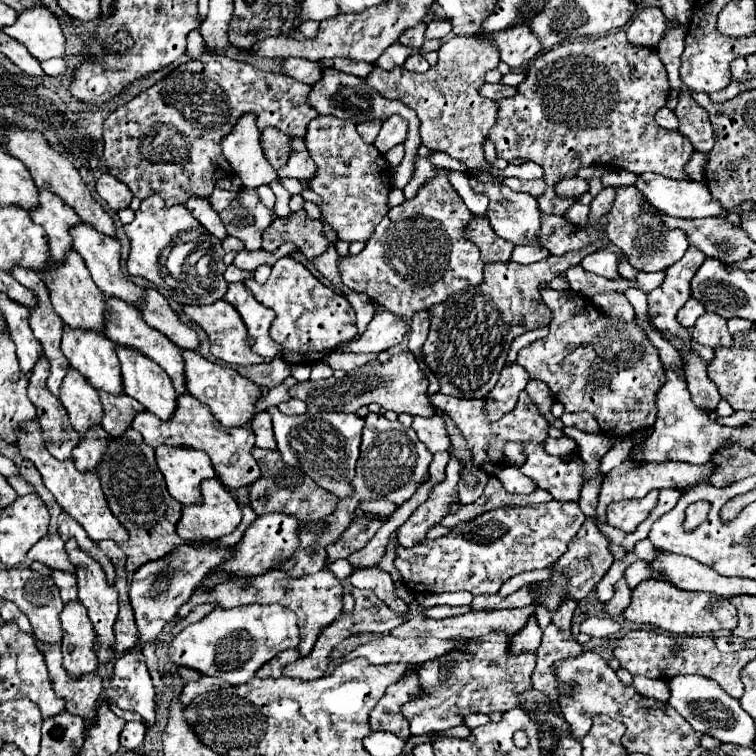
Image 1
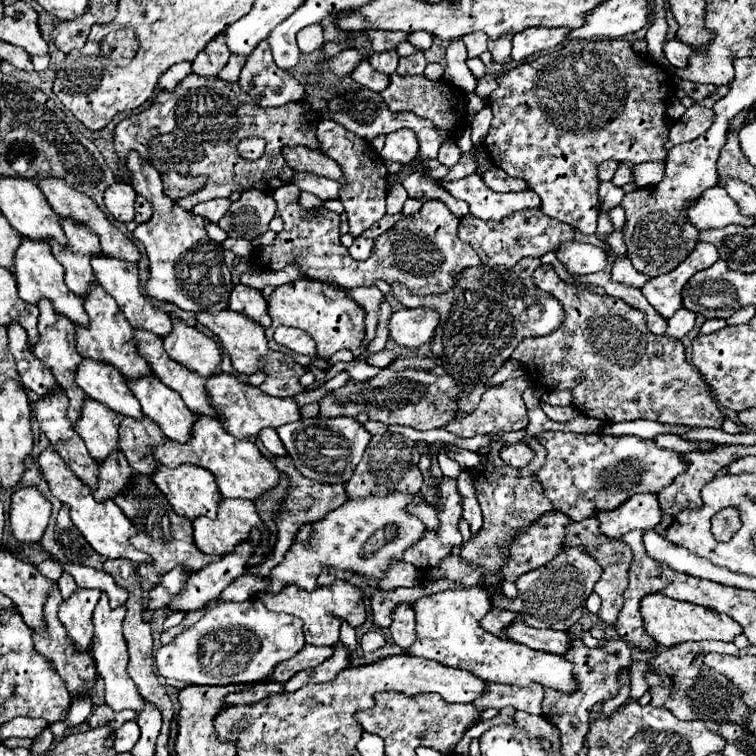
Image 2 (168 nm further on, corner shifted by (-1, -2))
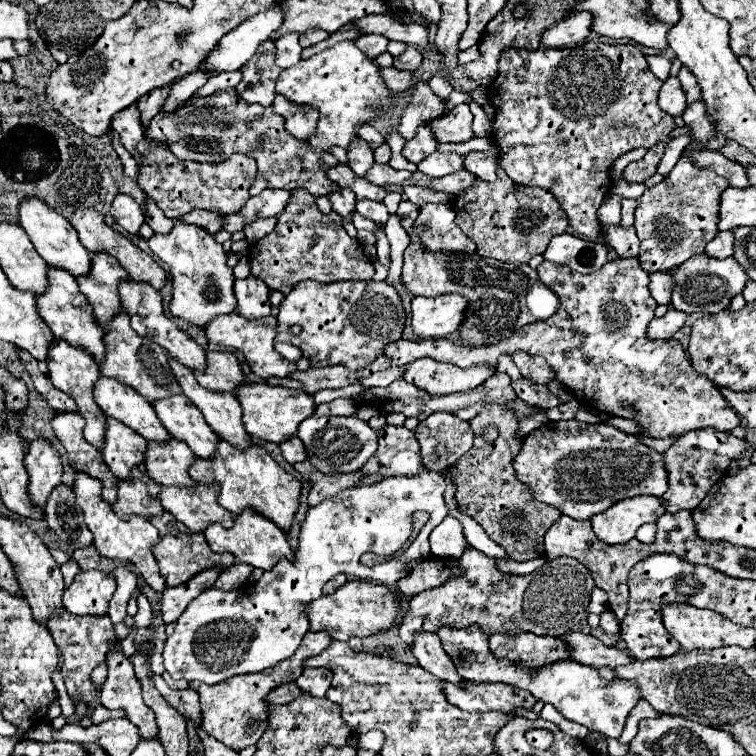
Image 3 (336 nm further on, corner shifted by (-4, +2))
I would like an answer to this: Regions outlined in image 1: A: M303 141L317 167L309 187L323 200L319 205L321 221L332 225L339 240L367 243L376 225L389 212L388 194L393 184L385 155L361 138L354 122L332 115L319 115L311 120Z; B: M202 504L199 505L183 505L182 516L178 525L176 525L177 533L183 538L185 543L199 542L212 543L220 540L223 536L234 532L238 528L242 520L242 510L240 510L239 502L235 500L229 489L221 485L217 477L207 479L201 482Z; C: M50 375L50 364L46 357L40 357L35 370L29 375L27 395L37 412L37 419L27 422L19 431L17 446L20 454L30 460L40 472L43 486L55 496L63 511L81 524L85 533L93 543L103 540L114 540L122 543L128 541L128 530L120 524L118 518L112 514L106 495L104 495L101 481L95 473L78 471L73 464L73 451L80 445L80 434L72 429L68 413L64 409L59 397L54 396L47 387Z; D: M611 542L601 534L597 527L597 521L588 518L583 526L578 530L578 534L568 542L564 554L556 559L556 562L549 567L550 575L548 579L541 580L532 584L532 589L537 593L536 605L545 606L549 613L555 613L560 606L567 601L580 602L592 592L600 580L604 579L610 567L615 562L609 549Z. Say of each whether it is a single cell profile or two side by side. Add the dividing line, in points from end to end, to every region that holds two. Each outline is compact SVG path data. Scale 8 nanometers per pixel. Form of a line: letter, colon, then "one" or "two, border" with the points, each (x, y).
A: one
B: one
C: two, border (37, 419), (46, 449), (59, 460), (72, 461)
D: one

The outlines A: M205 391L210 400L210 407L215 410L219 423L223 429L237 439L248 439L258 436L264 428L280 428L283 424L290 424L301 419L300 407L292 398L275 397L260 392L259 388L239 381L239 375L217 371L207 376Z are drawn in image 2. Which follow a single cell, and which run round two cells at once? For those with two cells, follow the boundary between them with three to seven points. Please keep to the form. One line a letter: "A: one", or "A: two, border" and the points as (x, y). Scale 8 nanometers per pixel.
A: one

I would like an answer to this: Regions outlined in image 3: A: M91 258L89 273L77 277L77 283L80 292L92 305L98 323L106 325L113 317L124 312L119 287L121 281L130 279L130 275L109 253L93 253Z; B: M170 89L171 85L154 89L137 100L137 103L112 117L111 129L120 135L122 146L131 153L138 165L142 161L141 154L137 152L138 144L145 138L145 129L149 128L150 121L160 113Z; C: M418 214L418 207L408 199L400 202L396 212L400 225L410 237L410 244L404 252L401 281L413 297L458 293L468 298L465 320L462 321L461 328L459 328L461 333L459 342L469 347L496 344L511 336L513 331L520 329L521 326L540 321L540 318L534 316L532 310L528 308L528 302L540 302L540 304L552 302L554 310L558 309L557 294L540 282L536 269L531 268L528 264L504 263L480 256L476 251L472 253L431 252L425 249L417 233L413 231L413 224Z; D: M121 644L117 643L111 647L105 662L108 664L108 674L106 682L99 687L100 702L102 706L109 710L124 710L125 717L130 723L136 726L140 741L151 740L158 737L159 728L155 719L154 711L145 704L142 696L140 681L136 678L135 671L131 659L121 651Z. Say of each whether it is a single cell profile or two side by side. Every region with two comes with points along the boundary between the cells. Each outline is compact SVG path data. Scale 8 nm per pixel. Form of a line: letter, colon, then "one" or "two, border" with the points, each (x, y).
A: one
B: two, border (137, 103), (139, 120), (145, 128)
C: one
D: one

